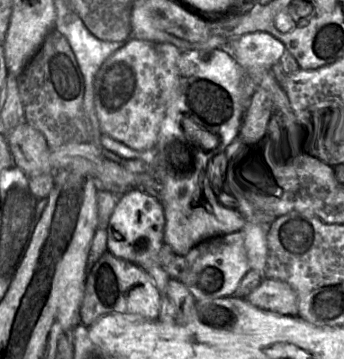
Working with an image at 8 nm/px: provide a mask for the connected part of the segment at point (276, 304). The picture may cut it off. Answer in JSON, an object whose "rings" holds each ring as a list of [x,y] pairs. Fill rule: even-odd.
{"rings":[[[264,279],[246,298],[257,308],[280,315],[298,315],[298,298],[286,282]]]}

